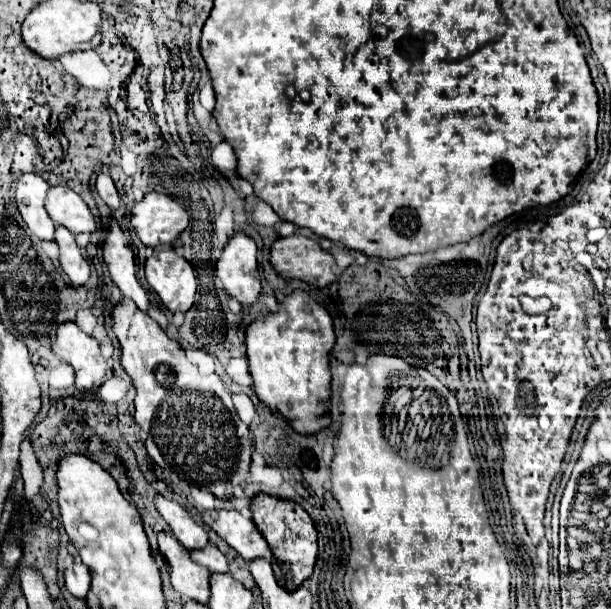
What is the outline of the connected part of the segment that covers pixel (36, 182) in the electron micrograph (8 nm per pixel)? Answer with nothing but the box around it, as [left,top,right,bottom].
[16,173,56,241]

